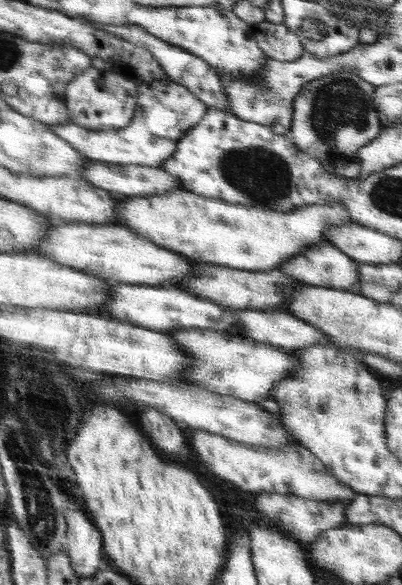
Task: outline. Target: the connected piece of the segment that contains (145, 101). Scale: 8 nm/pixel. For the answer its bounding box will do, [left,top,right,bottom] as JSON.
[48,78,209,167]

